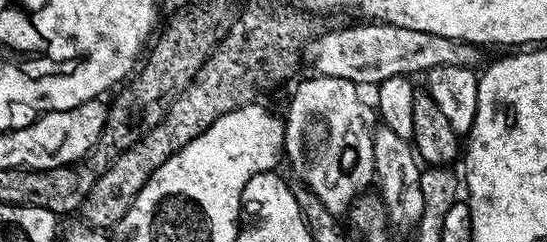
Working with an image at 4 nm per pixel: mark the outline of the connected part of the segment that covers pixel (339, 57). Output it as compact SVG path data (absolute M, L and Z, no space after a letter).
M364 20L361 23L361 26L344 26L341 30L321 33L313 38L303 52L303 61L309 62L319 77L350 80L361 88L379 87L381 82L390 80L390 76L423 75L439 66L476 68L481 65L481 47L472 42L434 36L430 32L418 32L414 28L398 28L389 22Z

